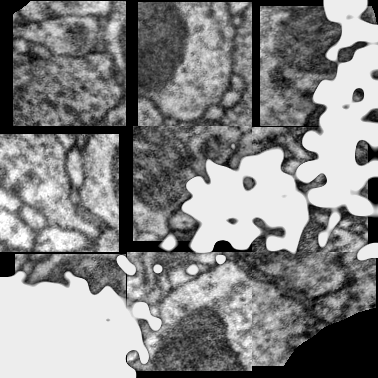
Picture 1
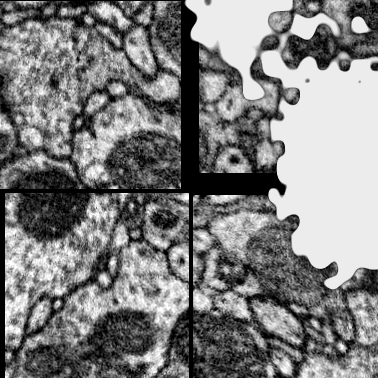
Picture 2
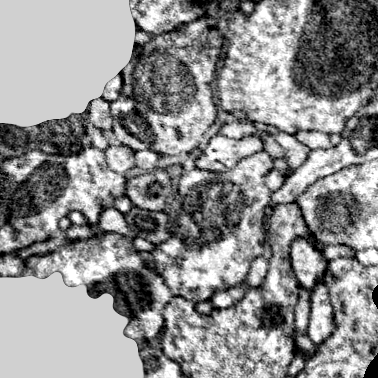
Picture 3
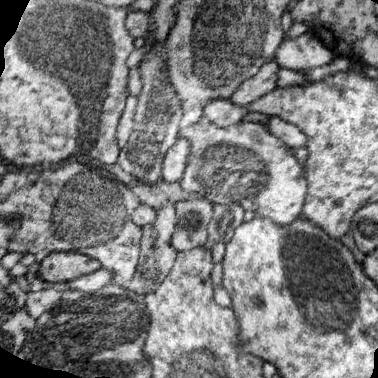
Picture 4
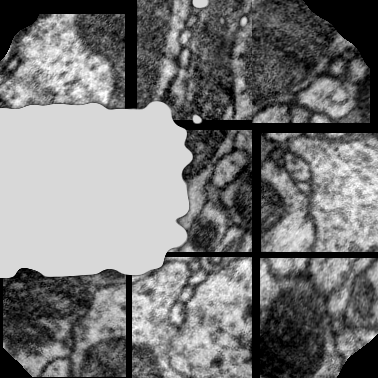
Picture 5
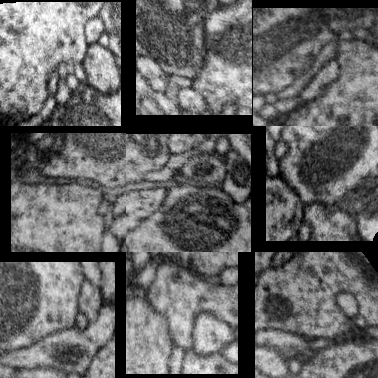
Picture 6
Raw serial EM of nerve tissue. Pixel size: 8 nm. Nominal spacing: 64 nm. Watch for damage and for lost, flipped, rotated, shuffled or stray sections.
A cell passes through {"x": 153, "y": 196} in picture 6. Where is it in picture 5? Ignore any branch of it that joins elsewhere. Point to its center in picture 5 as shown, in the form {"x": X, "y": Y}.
{"x": 233, "y": 165}

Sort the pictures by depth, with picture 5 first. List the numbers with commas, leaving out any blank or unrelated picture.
5, 4, 1, 2, 3, 6

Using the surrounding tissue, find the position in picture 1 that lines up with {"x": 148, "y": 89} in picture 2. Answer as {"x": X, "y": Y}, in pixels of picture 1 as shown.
{"x": 88, "y": 231}

